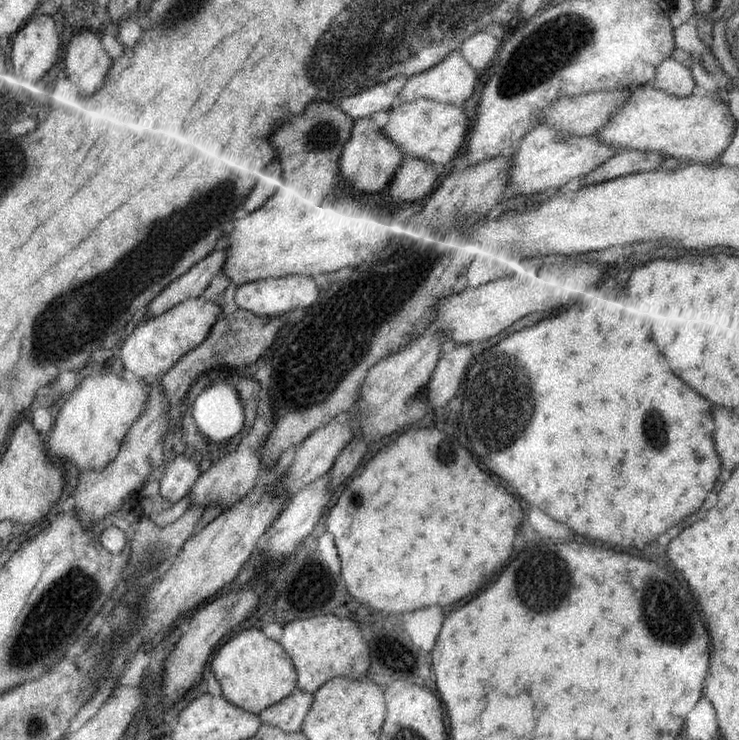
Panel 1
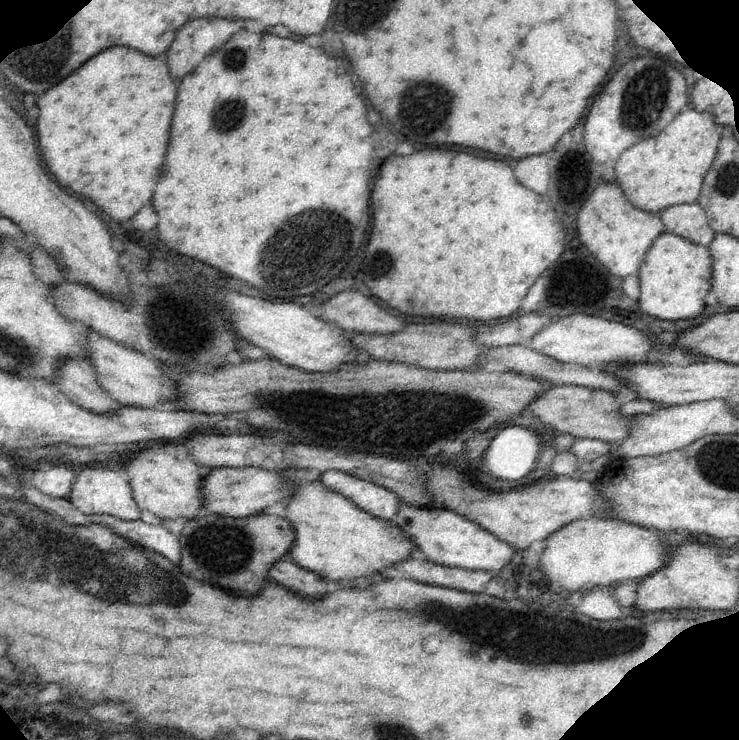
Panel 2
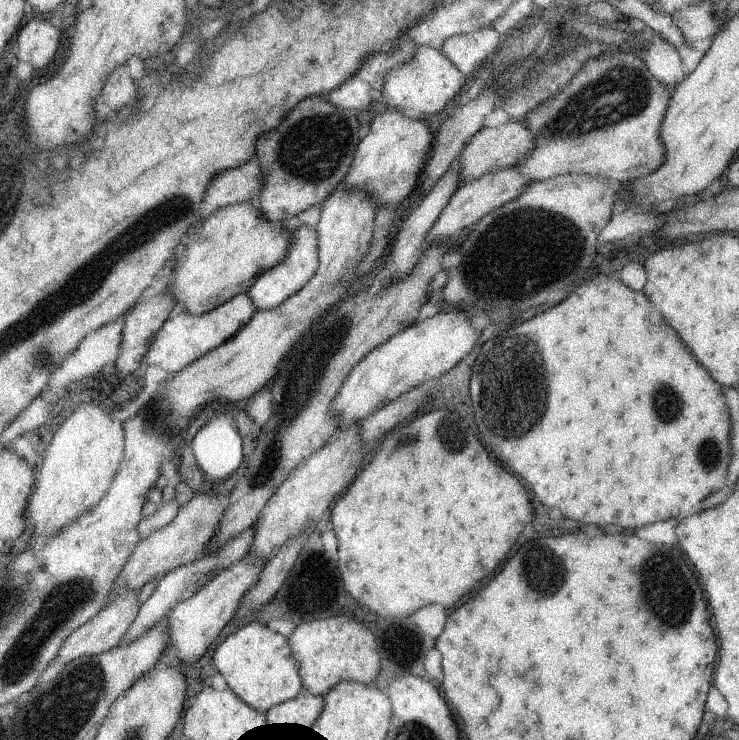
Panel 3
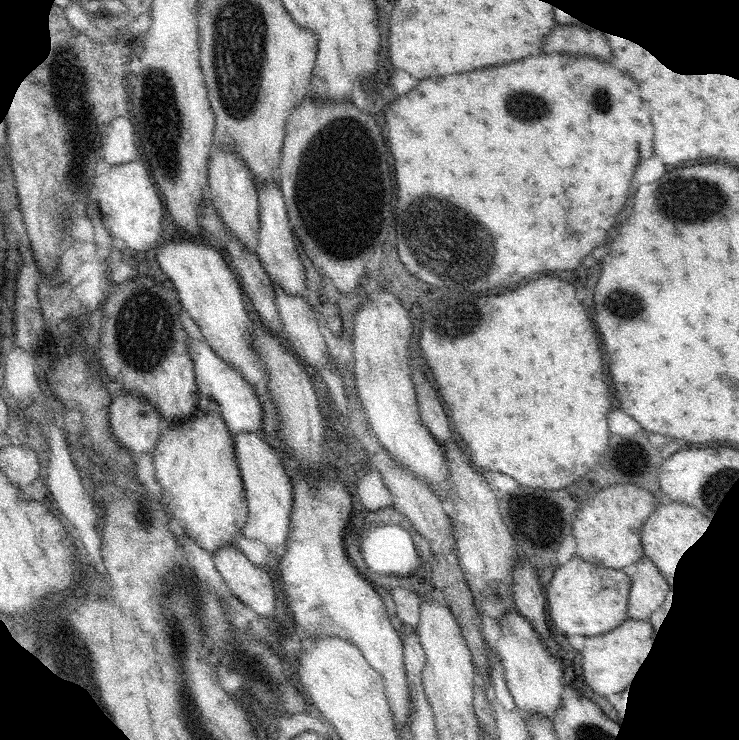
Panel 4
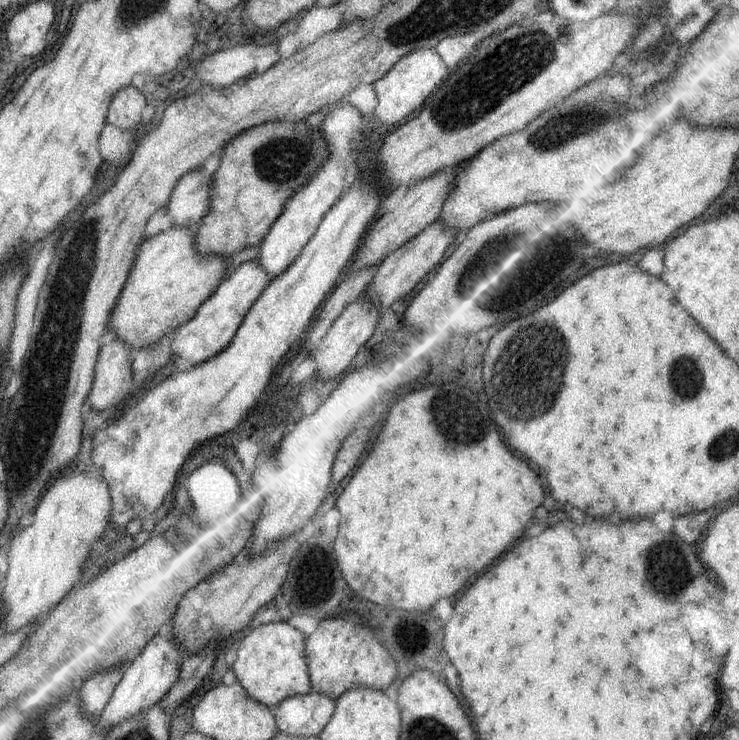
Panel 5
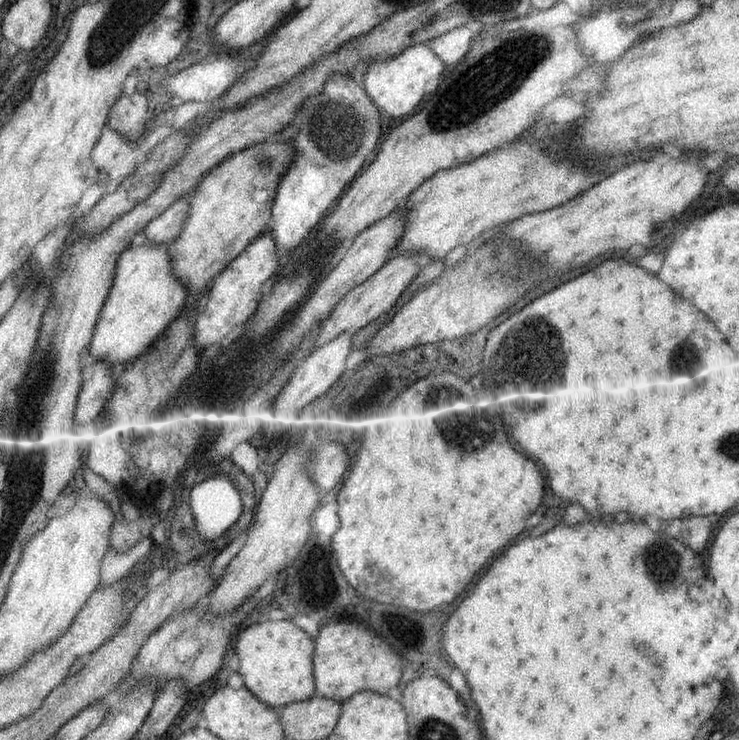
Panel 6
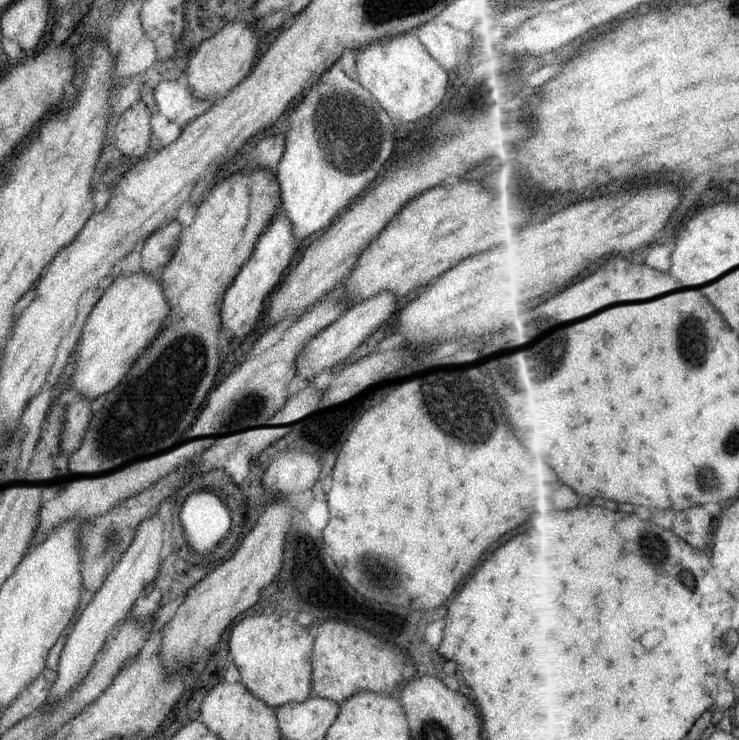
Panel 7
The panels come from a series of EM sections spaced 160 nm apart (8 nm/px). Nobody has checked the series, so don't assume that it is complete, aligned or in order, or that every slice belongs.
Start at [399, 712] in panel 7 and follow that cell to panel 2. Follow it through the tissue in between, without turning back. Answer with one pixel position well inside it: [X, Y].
[654, 174]

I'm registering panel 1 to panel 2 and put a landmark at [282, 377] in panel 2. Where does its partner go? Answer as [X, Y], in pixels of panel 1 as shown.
[422, 299]

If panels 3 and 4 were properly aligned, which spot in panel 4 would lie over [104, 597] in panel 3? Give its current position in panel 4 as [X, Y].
[452, 709]

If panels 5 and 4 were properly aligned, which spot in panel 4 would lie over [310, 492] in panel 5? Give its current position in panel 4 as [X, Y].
[453, 482]

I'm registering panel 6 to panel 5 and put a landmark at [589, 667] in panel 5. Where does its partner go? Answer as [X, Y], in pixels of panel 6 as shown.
[590, 669]

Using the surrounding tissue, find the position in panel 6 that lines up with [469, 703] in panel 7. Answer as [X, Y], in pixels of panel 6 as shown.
[474, 702]

